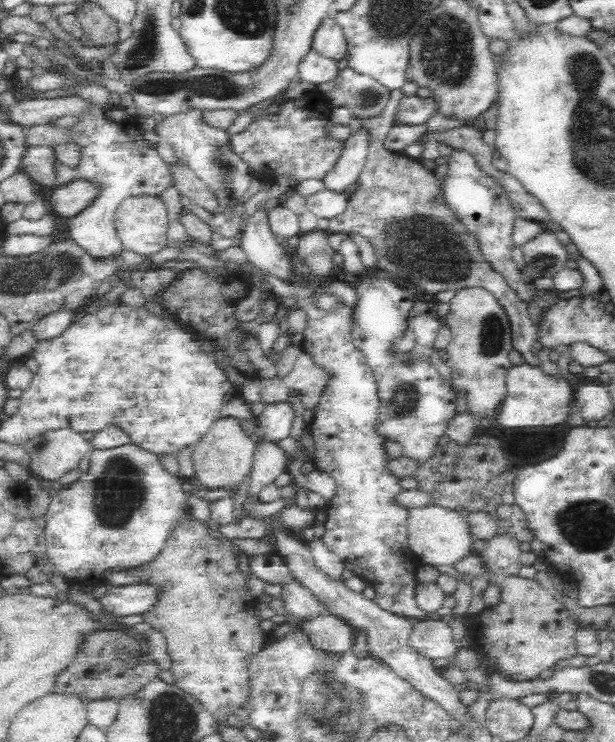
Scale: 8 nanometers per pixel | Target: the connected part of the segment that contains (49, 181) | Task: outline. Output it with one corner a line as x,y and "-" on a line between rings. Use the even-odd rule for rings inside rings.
27,146
21,160
20,170
26,173
34,184
54,186
56,182
57,158
50,146

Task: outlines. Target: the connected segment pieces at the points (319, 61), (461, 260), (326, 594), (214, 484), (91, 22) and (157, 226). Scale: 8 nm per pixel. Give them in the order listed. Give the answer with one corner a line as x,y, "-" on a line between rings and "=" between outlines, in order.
312,50
300,62
298,79
313,85
326,84
336,79
340,72
334,60
=
400,88
390,91
390,102
376,116
362,119
368,136
367,159
360,172
355,189
349,194
344,211
329,218
330,233
360,234
374,247
378,270
388,274
402,274
402,280
416,286
428,297
437,292
478,287
492,291
508,313
512,329
512,346
524,355
524,362
539,366
543,355
534,353
537,329
528,311
527,303
492,268
481,253
478,239
462,224
444,200
442,181
433,170
425,168
420,160
400,158
396,151
386,150
384,142
395,125
398,102
404,97
=
276,530
272,532
268,539
273,539
277,543
278,554
290,569
292,578
308,587
314,593
318,602
323,604
324,609
328,609
333,614
340,616
354,630
362,630
362,628
367,630
370,655
374,655
377,659
382,659
382,661
388,663
398,676
414,685
416,690
442,704
442,707
448,711
451,718
455,718
458,723
465,721
463,720
463,714
467,710
465,710
466,706
459,701
457,689
442,677
441,670
432,664
432,660
425,656
420,656
407,643
411,626
416,620
387,612
387,610
380,608
379,604
366,598
363,594
356,594
348,590
343,582
326,576
316,567
311,551
305,546
305,543
295,540
290,535
290,532
=
232,417
217,418
208,432
205,432
193,445
194,482
208,489
223,489
228,491
230,497
234,497
240,484
250,474
256,452
256,443
242,429
240,420
=
80,8
75,14
92,45
106,47
119,42
119,22
102,10
=
159,195
127,196
116,210
115,227
122,246
141,255
150,256
167,246
168,219
164,201

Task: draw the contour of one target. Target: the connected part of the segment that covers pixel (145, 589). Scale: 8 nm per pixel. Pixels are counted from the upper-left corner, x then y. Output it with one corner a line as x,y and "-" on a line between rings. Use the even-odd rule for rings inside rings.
125,584
124,586
109,585
96,598
105,613
116,618
144,614
157,599
157,591
149,584

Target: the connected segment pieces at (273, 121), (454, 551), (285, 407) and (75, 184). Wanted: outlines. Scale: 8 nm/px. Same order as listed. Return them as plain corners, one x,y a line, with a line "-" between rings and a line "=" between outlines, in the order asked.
317,88
306,91
298,97
285,100
278,114
258,118
245,132
234,134
231,137
232,145
248,163
254,176
264,182
280,173
294,173
298,182
310,178
321,180
344,148
344,142
326,140
322,135
321,128
326,121
330,121
333,107
337,106
332,106
325,93
=
434,504
408,508
407,534
409,548
419,557
419,564
453,567
456,560
474,552
472,549
474,539
470,535
466,518
458,511
=
288,402
268,403
257,418
266,440
278,442
291,436
294,412
=
78,178
52,190
48,196
48,206
55,216
70,218
87,207
96,193
97,189
93,184

